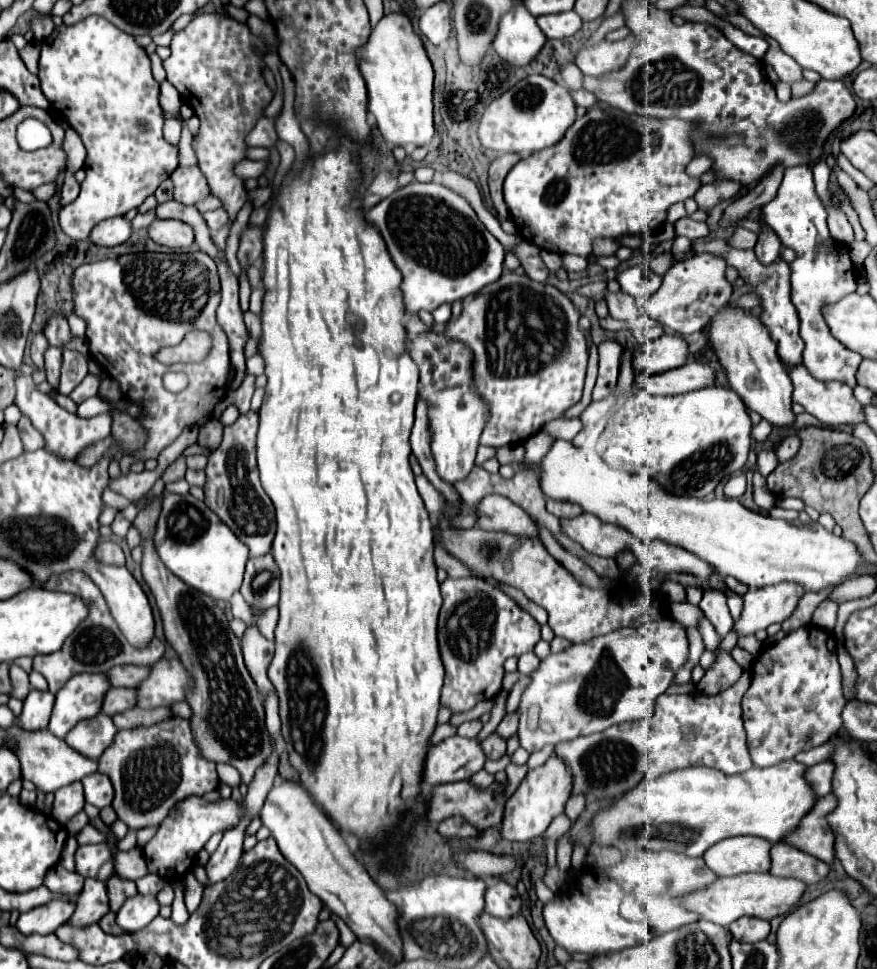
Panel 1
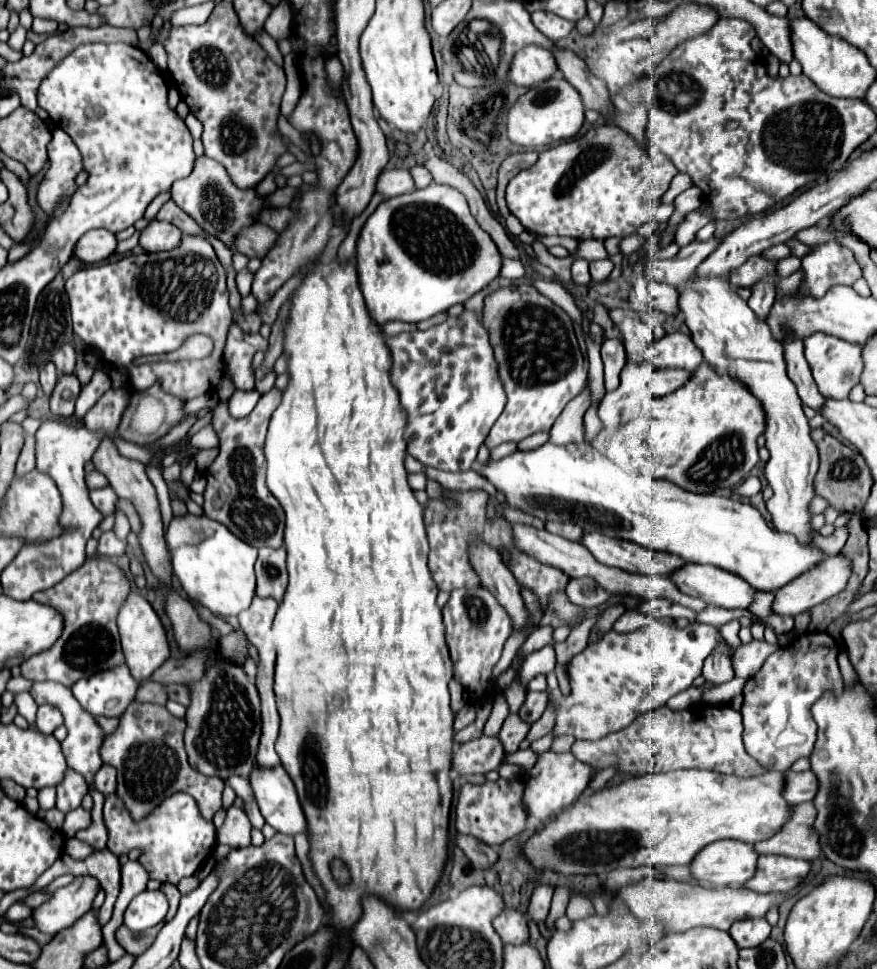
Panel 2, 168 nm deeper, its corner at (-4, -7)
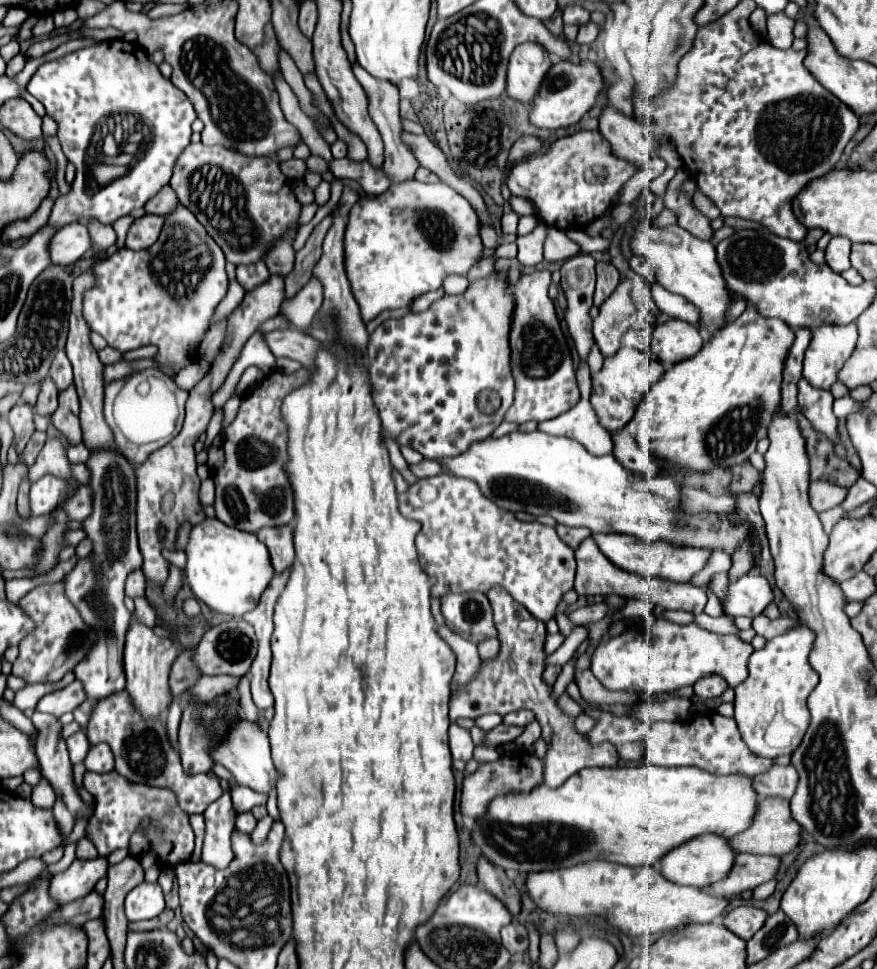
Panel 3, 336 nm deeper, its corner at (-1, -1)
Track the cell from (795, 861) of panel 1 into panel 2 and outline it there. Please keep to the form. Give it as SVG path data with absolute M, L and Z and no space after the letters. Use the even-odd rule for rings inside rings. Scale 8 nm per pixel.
M763 855L757 863L757 873L745 885L757 893L787 893L795 889L811 873L811 863L781 855Z

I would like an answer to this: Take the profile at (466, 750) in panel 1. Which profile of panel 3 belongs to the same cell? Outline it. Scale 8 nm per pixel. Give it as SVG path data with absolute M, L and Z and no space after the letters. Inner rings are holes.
M498 725L494 727L492 731L488 731L486 735L486 743L490 747L496 747L496 745L502 745L502 743L508 743L508 741L514 741L520 733L524 731L524 727L516 727L516 725Z

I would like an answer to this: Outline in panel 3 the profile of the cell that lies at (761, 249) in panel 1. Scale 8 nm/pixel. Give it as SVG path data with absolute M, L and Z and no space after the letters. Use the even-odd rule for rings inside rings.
M748 307L738 319L718 329L694 357L668 367L660 381L650 387L646 405L652 409L652 427L648 431L636 431L640 449L672 465L686 465L696 471L714 469L718 465L734 467L748 461L756 451L756 443L768 435L766 431L780 407L782 371L792 343L794 333L784 321L764 319Z

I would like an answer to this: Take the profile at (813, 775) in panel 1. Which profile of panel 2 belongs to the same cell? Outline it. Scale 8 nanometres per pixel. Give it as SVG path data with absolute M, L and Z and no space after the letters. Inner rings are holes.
M787 771L787 783L783 791L787 803L799 805L805 801L813 801L817 791L819 791L819 779L813 771L805 771L805 773Z

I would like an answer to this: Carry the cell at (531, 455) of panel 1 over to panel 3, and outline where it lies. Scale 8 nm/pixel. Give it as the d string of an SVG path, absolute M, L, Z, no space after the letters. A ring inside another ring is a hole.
M578 253L564 261L560 267L562 273L562 291L568 299L566 309L566 323L570 329L570 335L576 343L578 355L582 359L588 357L588 351L592 347L592 319L588 315L592 307L592 295L594 295L594 257L588 253Z

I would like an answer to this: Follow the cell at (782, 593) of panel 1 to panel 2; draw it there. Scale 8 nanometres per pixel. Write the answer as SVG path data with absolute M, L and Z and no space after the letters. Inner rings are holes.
M833 555L833 557L829 557L827 561L823 561L821 565L817 565L815 569L803 573L799 579L793 579L791 583L787 583L787 585L781 587L779 591L775 591L775 601L773 601L771 609L773 609L775 615L795 617L795 615L799 615L799 613L803 613L803 611L807 611L807 609L811 609L811 607L823 603L825 599L837 595L837 593L845 587L849 575L851 575L849 561L847 561L845 557L841 557L841 555Z

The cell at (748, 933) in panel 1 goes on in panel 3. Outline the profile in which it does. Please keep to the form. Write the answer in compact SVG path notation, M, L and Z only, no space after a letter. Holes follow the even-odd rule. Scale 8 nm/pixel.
M740 905L732 911L728 911L724 915L724 927L728 927L732 933L736 933L738 937L742 937L744 941L752 939L752 935L764 925L768 913L764 909L758 907L748 907L748 905Z

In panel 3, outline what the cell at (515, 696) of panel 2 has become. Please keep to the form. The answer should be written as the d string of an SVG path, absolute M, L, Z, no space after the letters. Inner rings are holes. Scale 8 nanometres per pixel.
M494 587L488 593L492 611L494 611L494 625L498 629L500 651L492 659L482 659L478 673L468 683L460 685L460 689L450 697L450 721L456 719L476 719L486 713L506 713L518 709L532 709L536 719L542 727L542 737L548 743L548 753L544 757L544 785L558 787L570 775L584 767L616 767L620 757L614 745L588 745L586 735L574 729L574 717L566 715L554 695L552 685L542 679L546 669L546 625L536 621L532 613L528 613L518 601L514 601L504 589Z

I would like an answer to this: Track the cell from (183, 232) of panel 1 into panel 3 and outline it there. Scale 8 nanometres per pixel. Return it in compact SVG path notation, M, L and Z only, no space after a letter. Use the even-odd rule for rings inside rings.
M144 215L140 219L134 219L126 235L126 247L128 249L148 249L150 245L156 243L162 225L164 225L164 217L160 215Z

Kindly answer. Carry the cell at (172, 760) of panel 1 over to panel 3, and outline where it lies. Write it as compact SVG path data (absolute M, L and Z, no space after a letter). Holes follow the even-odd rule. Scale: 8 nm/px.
M126 691L114 693L112 697L104 697L104 701L96 701L90 721L86 725L86 735L92 745L96 743L110 745L116 759L116 771L120 775L134 783L170 789L176 795L180 809L184 809L186 813L204 813L204 809L224 793L216 777L208 775L190 777L182 771L180 757L176 749L170 745L162 721L158 719L142 721L142 717L132 707Z

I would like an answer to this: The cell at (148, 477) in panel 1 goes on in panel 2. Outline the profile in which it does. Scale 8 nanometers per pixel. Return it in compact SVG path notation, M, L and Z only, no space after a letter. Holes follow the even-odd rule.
M103 487L103 489L93 489L89 493L93 505L103 513L103 515L111 515L113 513L113 505L117 503L117 495L113 493L111 487Z

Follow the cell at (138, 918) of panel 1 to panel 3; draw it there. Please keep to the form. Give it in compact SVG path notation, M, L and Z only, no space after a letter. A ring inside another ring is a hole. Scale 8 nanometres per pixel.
M142 881L126 895L126 917L128 921L142 921L158 917L164 909L164 893L158 883Z

